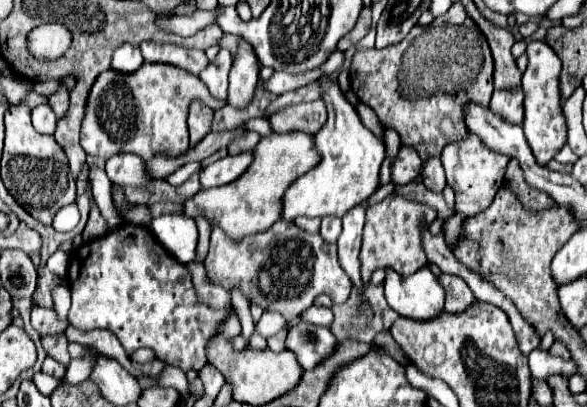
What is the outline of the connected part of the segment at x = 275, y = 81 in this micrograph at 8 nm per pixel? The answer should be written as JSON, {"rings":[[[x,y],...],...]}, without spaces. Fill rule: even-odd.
{"rings":[[[319,70],[317,72],[309,72],[309,74],[303,74],[303,76],[291,76],[291,74],[285,74],[285,72],[275,72],[267,82],[265,82],[265,88],[273,94],[283,94],[283,92],[289,92],[289,90],[295,90],[295,88],[301,88],[305,84],[311,84],[315,82],[319,76]]]}

